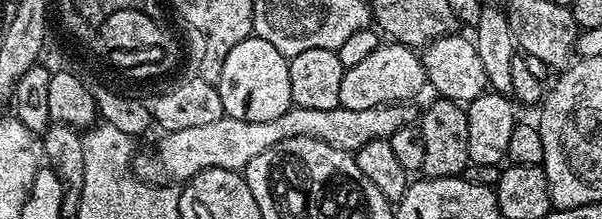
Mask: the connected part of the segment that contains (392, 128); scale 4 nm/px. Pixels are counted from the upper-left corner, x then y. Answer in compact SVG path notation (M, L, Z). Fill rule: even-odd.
M407 102L373 106L373 110L345 110L341 107L333 110L305 110L292 106L273 122L241 122L223 115L217 122L209 122L205 126L193 126L189 130L160 135L155 152L147 152L144 156L136 155L133 168L142 179L162 185L175 182L171 180L192 180L194 176L201 174L201 170L210 168L243 172L249 162L253 162L257 154L269 150L269 146L277 146L277 142L285 142L298 136L317 138L354 153L365 146L365 142L388 139L397 130L410 125L415 116L411 107Z

